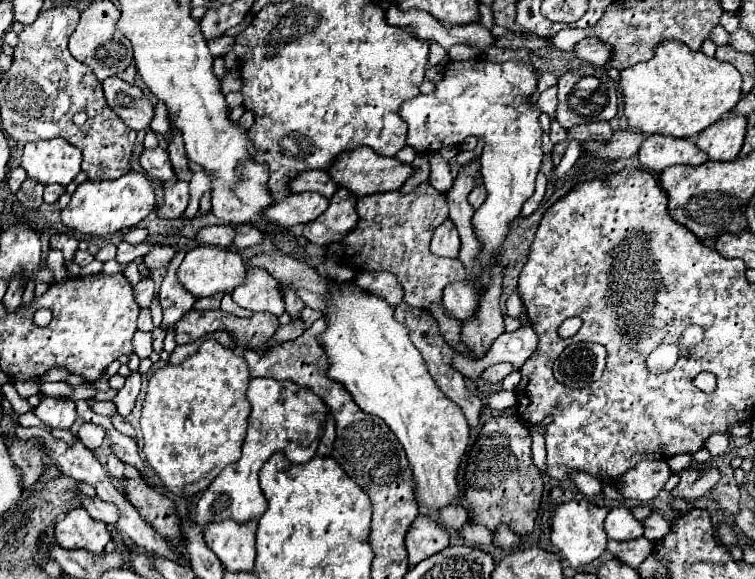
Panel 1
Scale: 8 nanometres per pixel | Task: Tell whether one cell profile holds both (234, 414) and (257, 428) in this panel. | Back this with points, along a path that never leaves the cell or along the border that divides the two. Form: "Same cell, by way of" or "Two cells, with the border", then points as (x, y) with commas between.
Two cells, with the border (205, 490), (228, 464), (236, 463), (241, 458), (241, 449), (248, 429), (248, 418), (252, 413), (250, 401), (246, 398), (251, 378)

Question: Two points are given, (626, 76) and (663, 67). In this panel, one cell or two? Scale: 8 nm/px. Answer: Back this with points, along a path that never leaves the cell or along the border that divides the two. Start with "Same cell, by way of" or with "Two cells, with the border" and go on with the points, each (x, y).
Same cell, by way of (653, 83)

